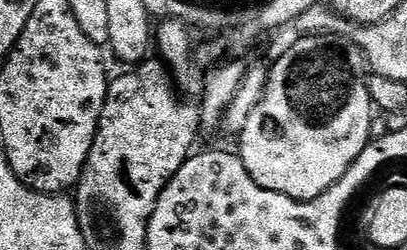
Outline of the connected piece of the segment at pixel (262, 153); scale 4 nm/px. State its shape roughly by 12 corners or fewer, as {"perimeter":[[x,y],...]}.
{"perimeter":[[339,36],[270,66],[237,155],[325,194],[372,141],[369,67]]}

